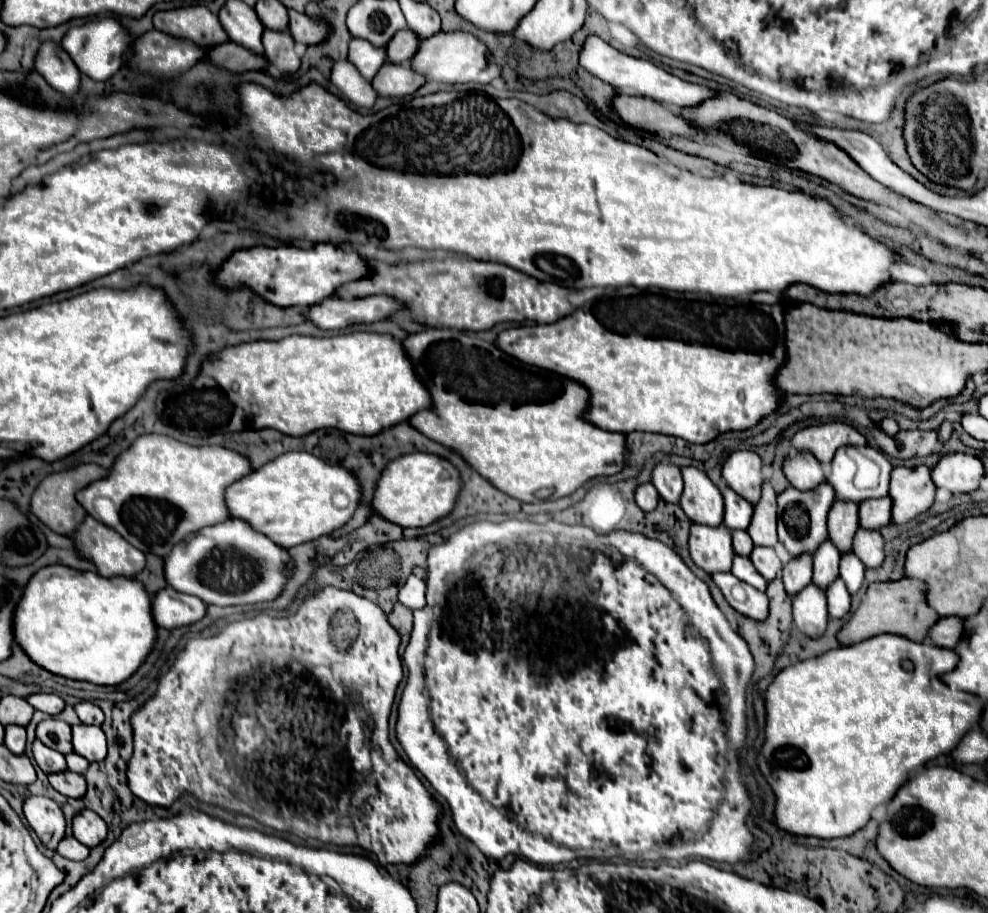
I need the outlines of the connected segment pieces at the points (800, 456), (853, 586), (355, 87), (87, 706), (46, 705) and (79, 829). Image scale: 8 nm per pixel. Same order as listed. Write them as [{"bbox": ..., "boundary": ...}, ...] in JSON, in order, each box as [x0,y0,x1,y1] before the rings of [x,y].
[{"bbox":[784,453,824,491],"boundary":[[[796,453],[784,461],[784,475],[792,483],[792,487],[800,491],[816,489],[824,481],[824,471],[816,457],[810,453]]]},{"bbox":[840,553,866,595],"boundary":[[[846,553],[846,557],[840,559],[840,579],[846,583],[850,595],[856,595],[858,589],[862,587],[864,571],[866,571],[866,567],[852,553]]]},{"bbox":[332,61,376,109],"boundary":[[[336,61],[332,69],[332,83],[354,103],[356,107],[372,109],[376,93],[368,81],[362,81],[362,75],[350,65],[350,61]]]},{"bbox":[74,701,104,725],"boundary":[[[80,701],[74,705],[78,717],[82,723],[86,725],[100,725],[104,721],[104,713],[102,709],[96,705],[96,703],[90,703],[90,701]]]},{"bbox":[26,693,64,715],"boundary":[[[32,693],[32,695],[26,697],[26,701],[34,709],[44,711],[48,715],[58,715],[64,709],[64,701],[58,695],[52,695],[52,693]]]},{"bbox":[72,809,106,847],"boundary":[[[82,809],[80,813],[74,815],[72,819],[72,831],[74,831],[74,837],[84,843],[86,847],[94,847],[98,845],[100,841],[106,839],[106,823],[102,821],[102,817],[98,817],[94,811],[90,809]]]}]

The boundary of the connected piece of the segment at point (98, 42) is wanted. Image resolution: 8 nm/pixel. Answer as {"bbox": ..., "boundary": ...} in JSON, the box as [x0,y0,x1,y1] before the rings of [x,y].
{"bbox":[62,17,134,81],"boundary":[[[106,17],[106,19],[90,21],[82,27],[72,27],[62,39],[62,49],[70,55],[70,59],[80,69],[80,73],[88,75],[94,81],[106,81],[124,67],[122,55],[126,53],[126,49],[130,49],[132,41],[134,39],[124,31],[124,27],[116,19]]]}

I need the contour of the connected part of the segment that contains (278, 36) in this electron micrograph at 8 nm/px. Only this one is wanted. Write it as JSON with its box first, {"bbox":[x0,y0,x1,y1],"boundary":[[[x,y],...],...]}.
{"bbox":[262,31,300,73],"boundary":[[[264,31],[262,35],[262,43],[264,43],[264,59],[268,61],[268,65],[276,67],[282,73],[294,73],[300,67],[300,59],[294,53],[294,39],[288,31]]]}

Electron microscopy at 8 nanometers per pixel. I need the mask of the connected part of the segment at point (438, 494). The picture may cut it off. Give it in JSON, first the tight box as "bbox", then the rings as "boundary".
{"bbox":[374,453,460,527],"boundary":[[[410,453],[406,457],[398,457],[398,461],[390,461],[388,469],[382,471],[374,495],[374,509],[384,519],[402,527],[426,527],[452,513],[460,489],[460,471],[454,469],[448,459],[432,453]]]}

